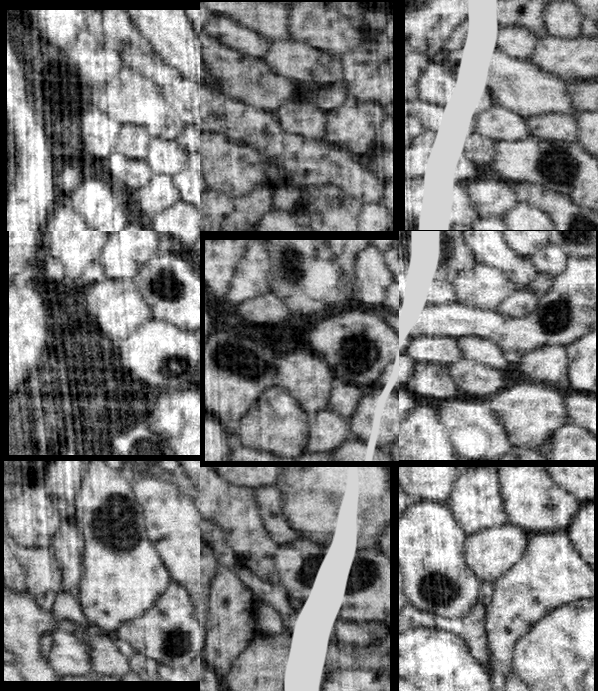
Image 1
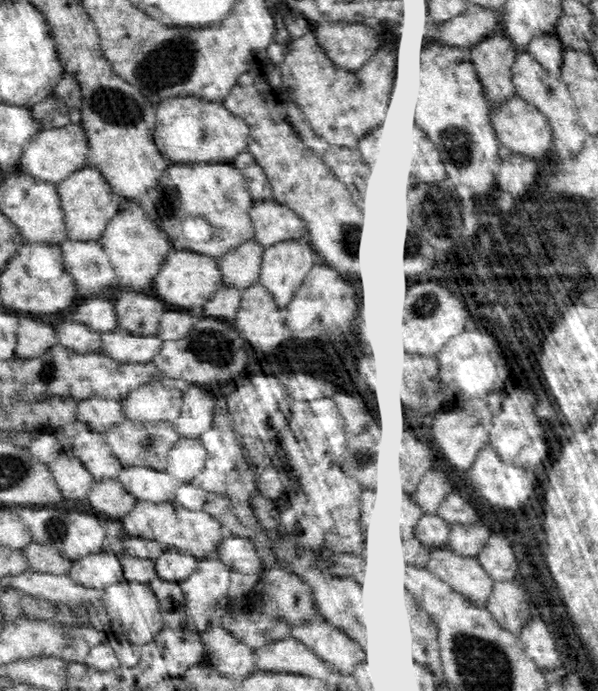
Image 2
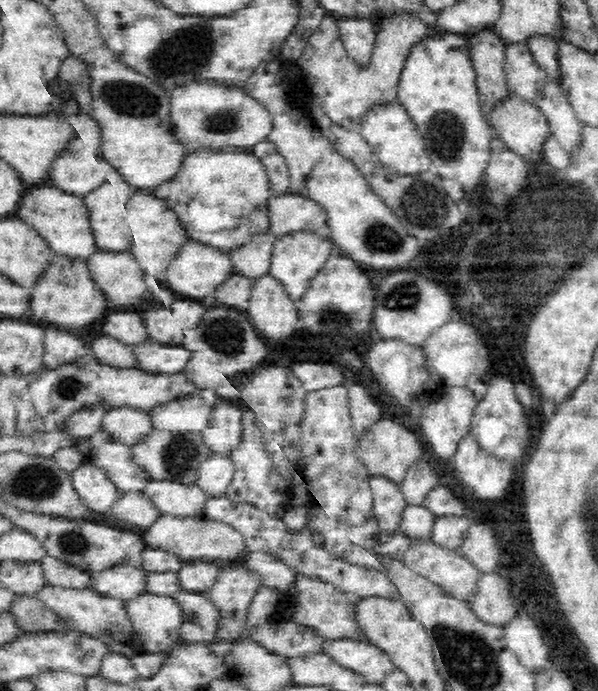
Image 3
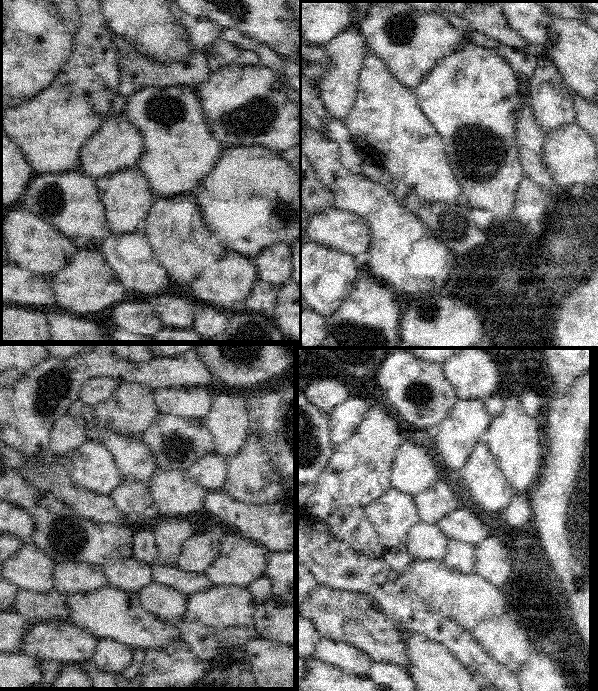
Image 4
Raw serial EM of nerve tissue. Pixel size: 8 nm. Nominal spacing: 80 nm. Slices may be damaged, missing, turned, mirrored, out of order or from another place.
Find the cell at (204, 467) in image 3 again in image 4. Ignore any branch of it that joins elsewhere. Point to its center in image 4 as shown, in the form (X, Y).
(209, 471)

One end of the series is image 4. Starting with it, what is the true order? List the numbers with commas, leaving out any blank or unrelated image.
4, 1, 3, 2

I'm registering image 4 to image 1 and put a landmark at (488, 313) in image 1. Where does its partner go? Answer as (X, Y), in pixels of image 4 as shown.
(118, 383)

